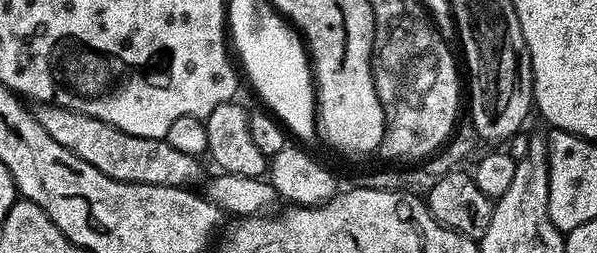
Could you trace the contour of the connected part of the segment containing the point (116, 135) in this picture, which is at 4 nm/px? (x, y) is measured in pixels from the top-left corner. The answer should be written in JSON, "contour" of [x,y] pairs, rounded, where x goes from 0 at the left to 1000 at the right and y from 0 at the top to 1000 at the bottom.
{"contour":[[[65,411],[55,447],[62,490],[102,569],[116,601],[122,601],[136,632],[156,648],[162,680],[176,680],[189,711],[228,719],[229,727],[263,727],[265,735],[318,739],[320,715],[333,688],[333,625],[310,617],[310,601],[296,601],[290,569],[271,545],[245,545],[203,522],[189,490],[176,490],[156,458],[131,451],[101,419]]]}

